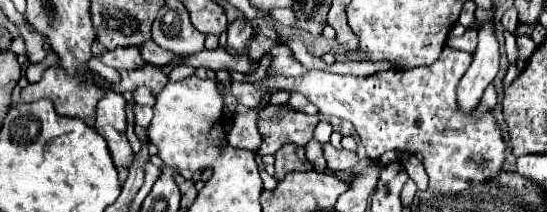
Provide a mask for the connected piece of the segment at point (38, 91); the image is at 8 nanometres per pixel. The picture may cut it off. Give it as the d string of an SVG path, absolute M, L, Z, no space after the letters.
M49 67L43 71L43 79L35 85L27 85L21 91L21 99L25 103L33 103L37 99L51 99L53 107L59 115L77 117L85 121L89 127L95 125L95 107L101 99L103 89L97 83L87 79L77 79L67 75L61 67Z

